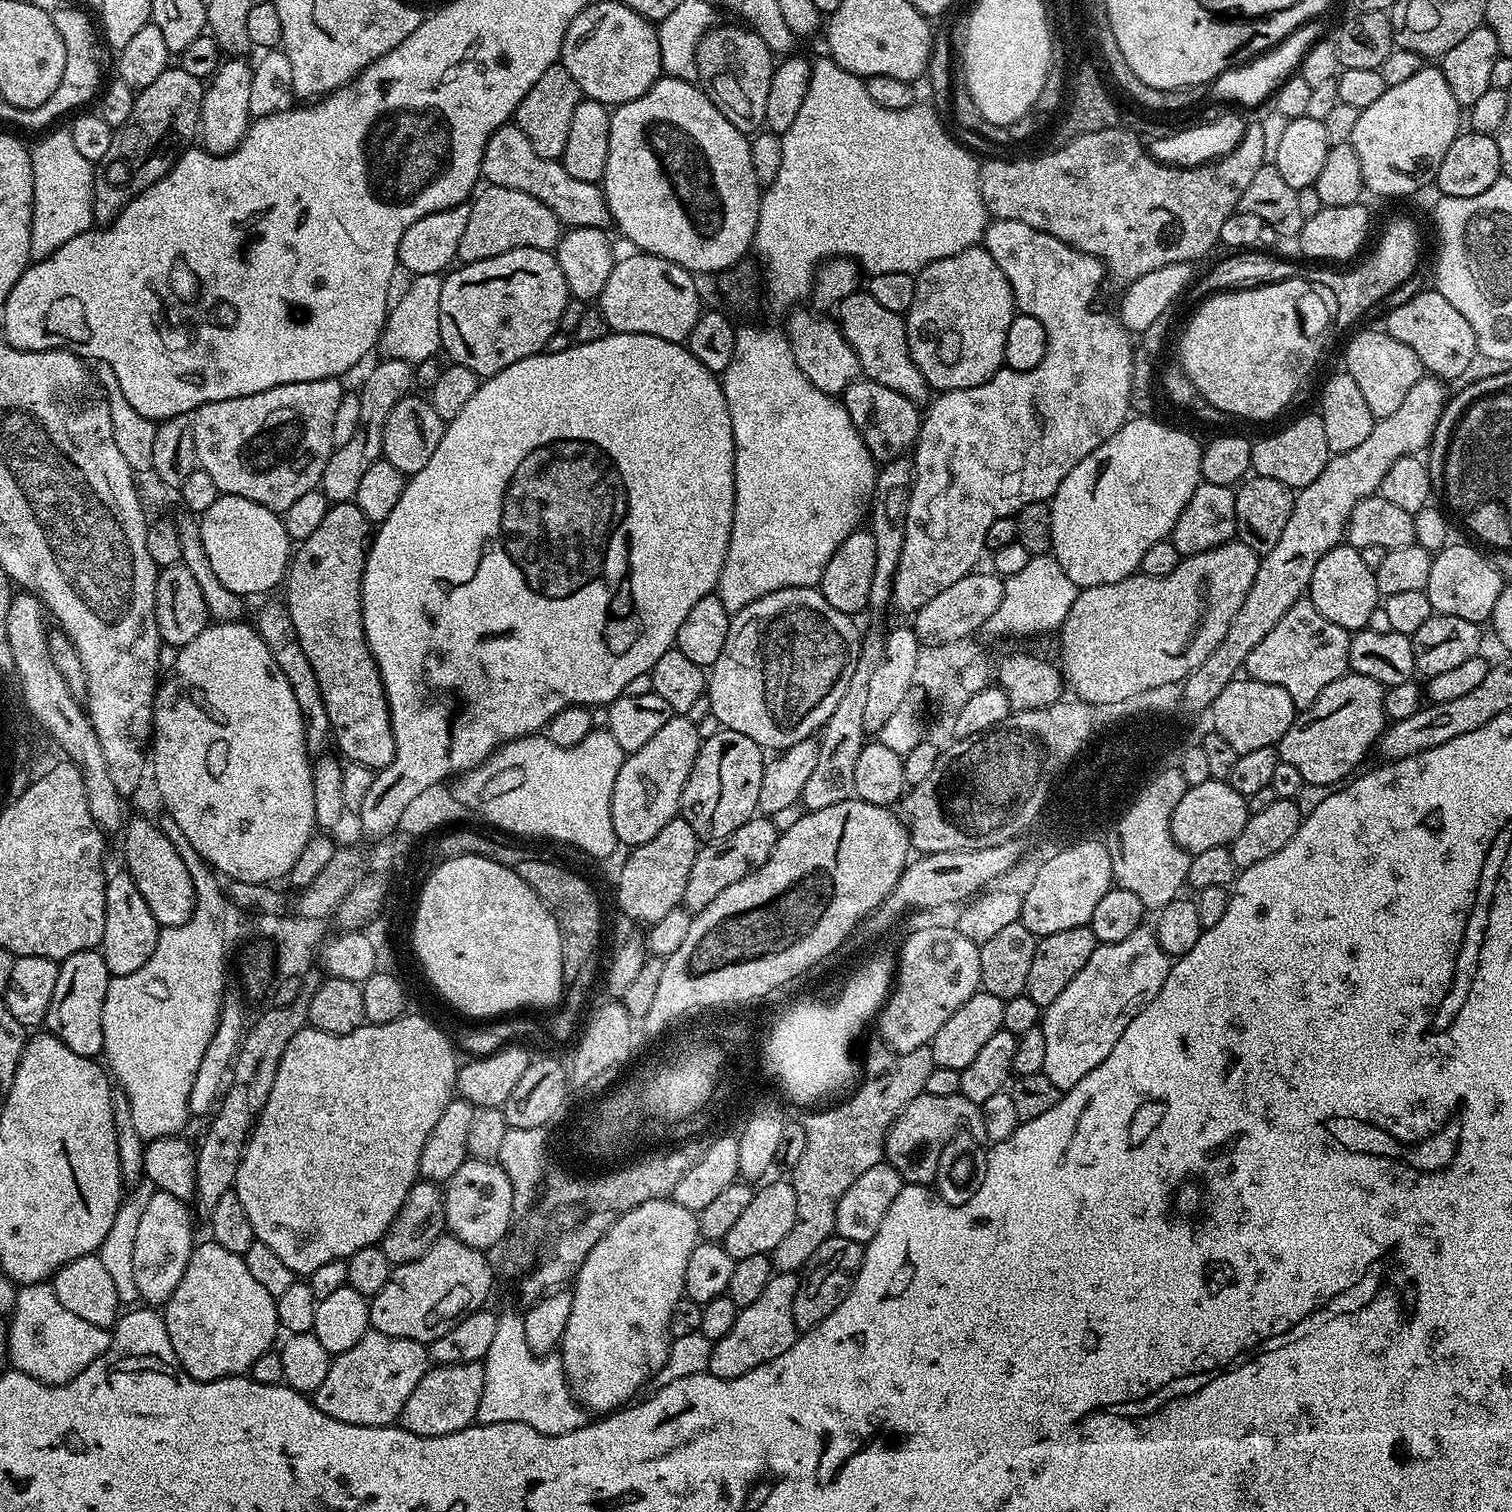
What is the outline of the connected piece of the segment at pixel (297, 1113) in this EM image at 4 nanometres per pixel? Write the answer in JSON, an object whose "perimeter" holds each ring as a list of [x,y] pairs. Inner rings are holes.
{"perimeter":[[[405,1014],[394,1022],[385,1024],[365,1022],[358,1030],[350,1030],[350,1034],[341,1036],[305,1026],[298,1034],[294,1034],[290,1046],[286,1046],[286,1054],[282,1054],[278,1074],[274,1074],[274,1090],[270,1090],[266,1106],[256,1117],[248,1142],[244,1145],[244,1152],[240,1156],[234,1190],[242,1206],[246,1206],[246,1218],[250,1218],[250,1226],[254,1226],[256,1239],[270,1246],[270,1250],[274,1250],[274,1254],[278,1254],[278,1258],[282,1258],[282,1262],[286,1262],[286,1266],[290,1266],[290,1270],[297,1277],[307,1278],[326,1262],[343,1260],[358,1250],[379,1245],[394,1214],[398,1214],[402,1202],[406,1202],[406,1194],[410,1194],[412,1187],[418,1183],[422,1146],[426,1146],[430,1130],[434,1130],[438,1118],[442,1118],[442,1110],[446,1110],[448,1103],[454,1099],[458,1059],[456,1060],[457,1049],[450,1036],[449,1040],[447,1034],[438,1025],[431,1024],[426,1017]]]}

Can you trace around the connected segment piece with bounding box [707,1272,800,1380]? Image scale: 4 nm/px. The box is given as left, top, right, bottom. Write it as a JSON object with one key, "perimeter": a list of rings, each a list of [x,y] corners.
{"perimeter":[[[776,1272],[762,1290],[762,1295],[739,1309],[734,1326],[726,1338],[715,1341],[707,1372],[723,1380],[733,1380],[790,1350],[796,1341],[798,1329],[794,1322],[794,1294],[798,1294],[799,1275],[795,1272]]]}

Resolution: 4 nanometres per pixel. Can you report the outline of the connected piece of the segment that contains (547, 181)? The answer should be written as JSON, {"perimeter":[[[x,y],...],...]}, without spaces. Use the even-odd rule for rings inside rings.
{"perimeter":[[[509,122],[494,130],[488,137],[482,154],[481,177],[491,187],[522,190],[522,194],[530,194],[538,198],[560,220],[561,225],[574,228],[603,228],[612,224],[612,215],[604,197],[604,189],[599,183],[582,182],[582,178],[574,178],[566,174],[560,160],[547,160],[536,156],[530,146],[530,138],[522,134],[515,123]]]}

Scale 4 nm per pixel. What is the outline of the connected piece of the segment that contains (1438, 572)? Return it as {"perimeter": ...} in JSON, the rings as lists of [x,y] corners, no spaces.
{"perimeter":[[[1449,543],[1432,557],[1430,582],[1426,589],[1433,613],[1454,618],[1466,618],[1466,622],[1483,625],[1491,621],[1494,602],[1503,590],[1506,581],[1498,574],[1487,555],[1483,556],[1468,544]]]}

